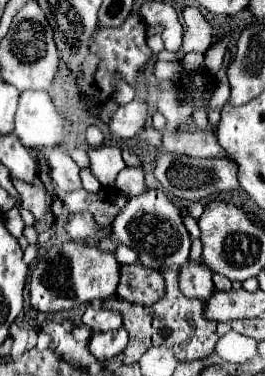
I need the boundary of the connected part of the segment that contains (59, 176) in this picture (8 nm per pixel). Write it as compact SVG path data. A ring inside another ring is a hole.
M49 149L47 161L50 166L50 177L56 186L62 191L75 191L81 189L79 179L79 165L69 157L65 149Z

